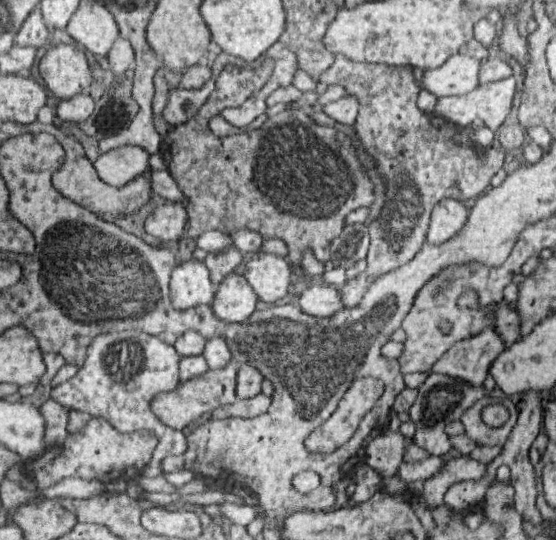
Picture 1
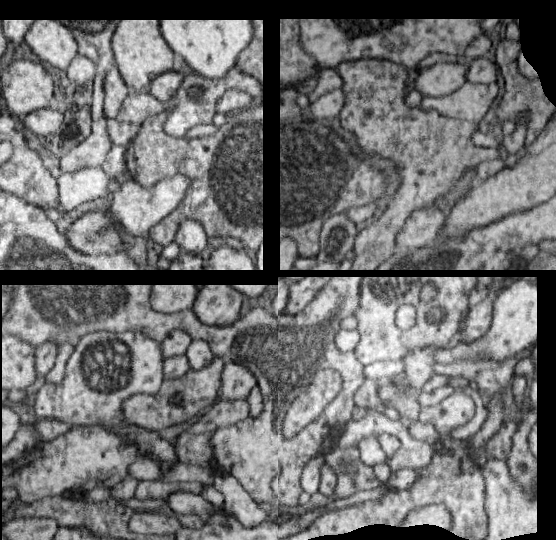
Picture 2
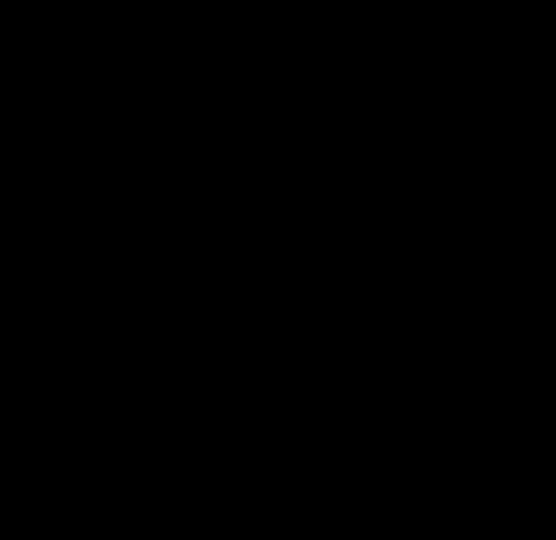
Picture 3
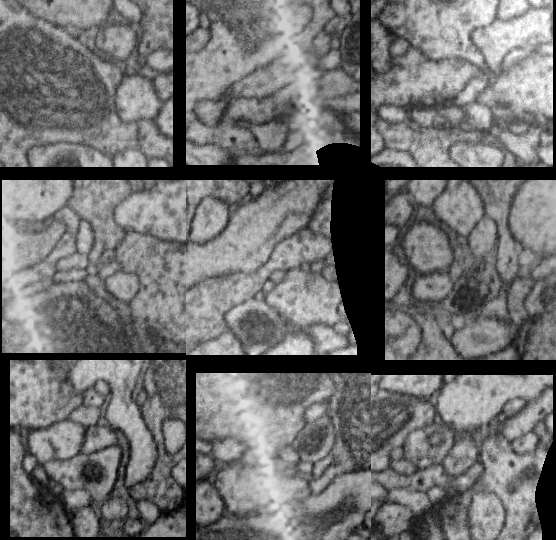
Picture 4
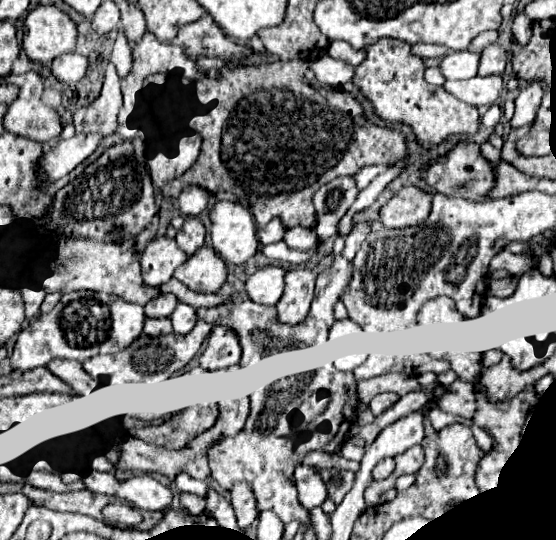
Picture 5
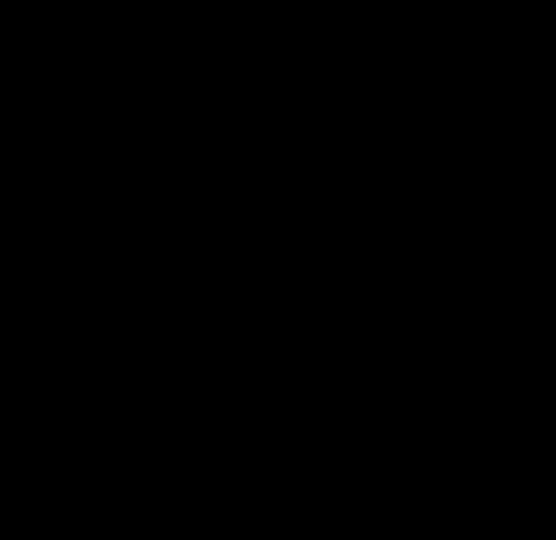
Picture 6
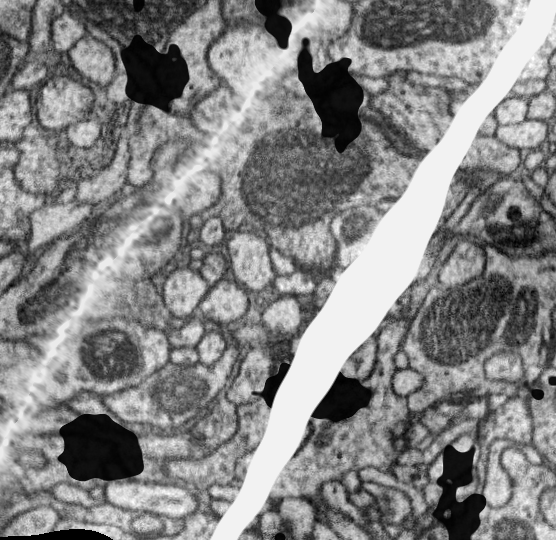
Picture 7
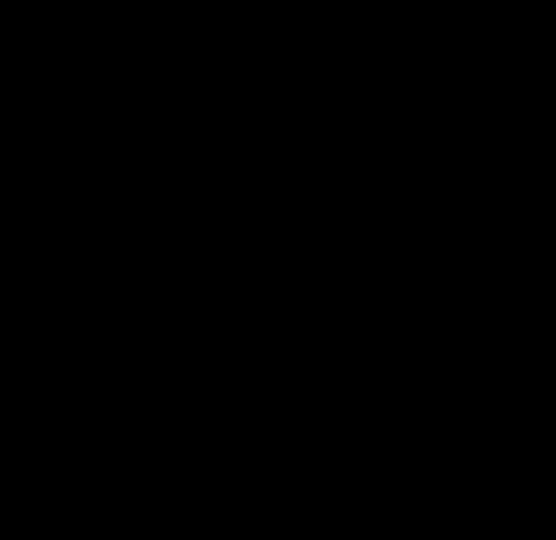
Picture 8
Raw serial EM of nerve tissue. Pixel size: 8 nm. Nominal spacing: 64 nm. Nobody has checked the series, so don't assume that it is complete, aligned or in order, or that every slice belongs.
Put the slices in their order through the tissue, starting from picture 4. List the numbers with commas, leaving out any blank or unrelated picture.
4, 1, 2, 5, 7

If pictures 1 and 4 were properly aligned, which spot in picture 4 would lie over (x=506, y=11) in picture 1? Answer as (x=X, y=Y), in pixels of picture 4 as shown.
(x=122, y=381)

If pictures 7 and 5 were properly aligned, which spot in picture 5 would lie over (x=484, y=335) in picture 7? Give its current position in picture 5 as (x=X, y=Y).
(x=419, y=282)

